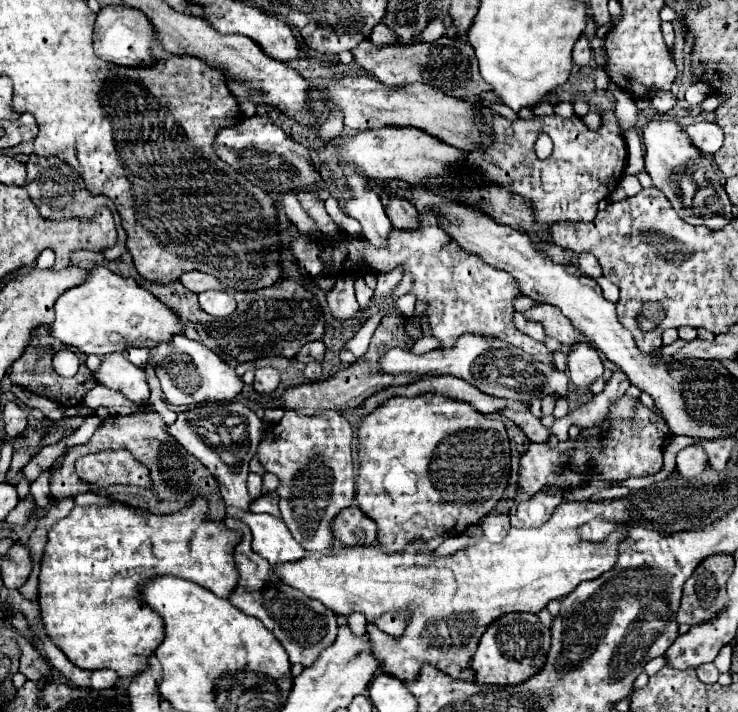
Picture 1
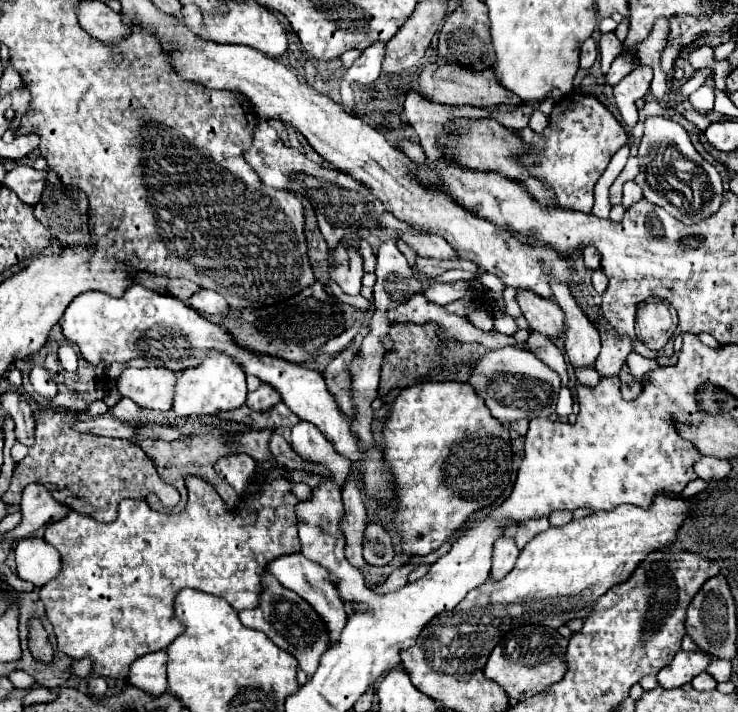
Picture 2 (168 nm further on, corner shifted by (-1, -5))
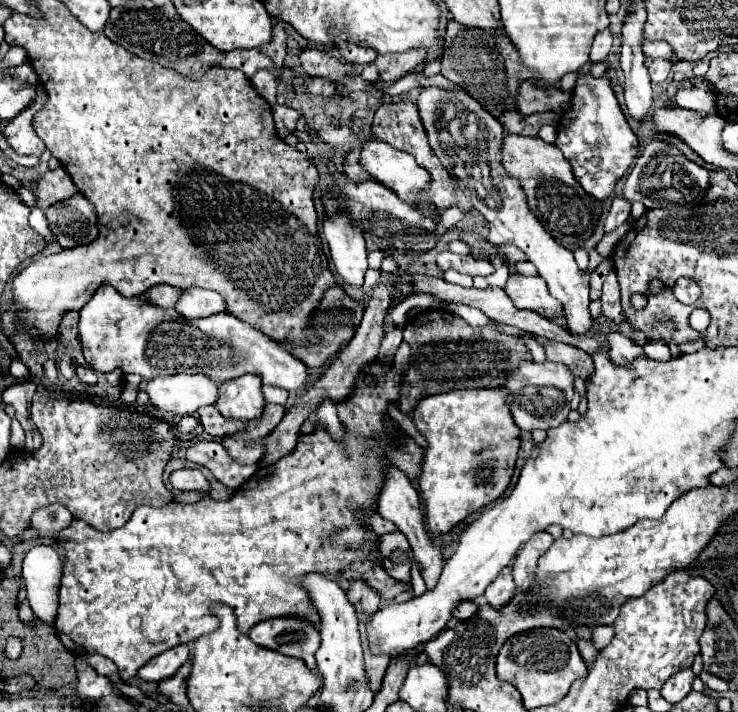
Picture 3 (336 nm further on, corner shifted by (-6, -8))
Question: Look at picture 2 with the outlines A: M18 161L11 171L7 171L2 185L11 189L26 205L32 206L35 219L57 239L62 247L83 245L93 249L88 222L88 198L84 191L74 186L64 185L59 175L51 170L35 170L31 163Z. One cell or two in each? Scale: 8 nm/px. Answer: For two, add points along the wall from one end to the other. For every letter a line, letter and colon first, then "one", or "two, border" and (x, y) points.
A: two, border (47, 170), (40, 197), (35, 204), (31, 205)

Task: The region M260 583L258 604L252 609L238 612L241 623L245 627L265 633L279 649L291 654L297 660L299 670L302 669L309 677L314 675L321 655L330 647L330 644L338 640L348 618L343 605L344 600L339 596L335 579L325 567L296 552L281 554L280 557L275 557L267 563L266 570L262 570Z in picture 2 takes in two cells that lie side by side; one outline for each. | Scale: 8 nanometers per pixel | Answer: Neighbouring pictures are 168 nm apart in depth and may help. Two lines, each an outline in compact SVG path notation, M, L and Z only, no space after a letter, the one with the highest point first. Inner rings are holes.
M296 552L281 554L280 557L273 558L270 563L267 563L266 570L269 570L269 573L274 575L277 581L281 582L281 585L300 594L300 597L308 601L313 606L313 609L320 614L320 617L324 618L331 635L330 644L338 640L341 630L345 628L348 615L345 613L344 600L339 596L335 579L331 577L325 567L307 559L300 552Z
M262 570L260 583L258 604L252 609L238 612L241 623L245 627L265 633L279 649L291 654L297 660L299 670L302 669L309 677L314 675L321 655L330 647L331 635L324 618L320 617L313 606L300 597L300 594L281 585L269 570Z

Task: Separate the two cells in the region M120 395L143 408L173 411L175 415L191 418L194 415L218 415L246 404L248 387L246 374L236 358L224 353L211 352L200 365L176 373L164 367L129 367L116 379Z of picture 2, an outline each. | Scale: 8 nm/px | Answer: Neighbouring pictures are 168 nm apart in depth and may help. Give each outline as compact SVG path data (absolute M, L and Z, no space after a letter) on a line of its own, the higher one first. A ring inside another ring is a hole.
M211 352L203 357L200 365L178 373L171 411L177 416L188 418L194 415L218 415L246 404L247 395L246 374L236 358Z
M129 367L116 379L120 395L143 408L169 411L178 373L164 367Z

